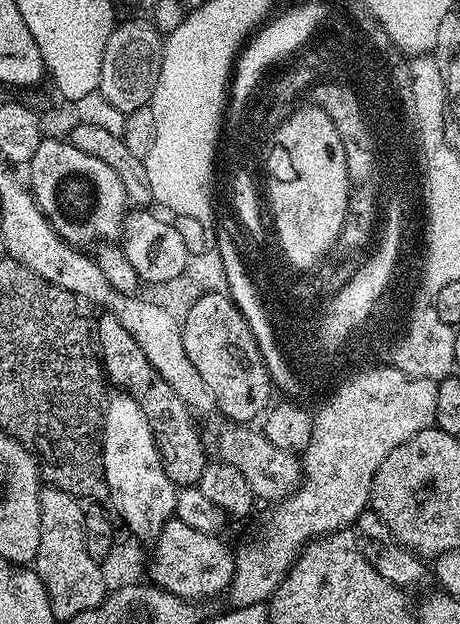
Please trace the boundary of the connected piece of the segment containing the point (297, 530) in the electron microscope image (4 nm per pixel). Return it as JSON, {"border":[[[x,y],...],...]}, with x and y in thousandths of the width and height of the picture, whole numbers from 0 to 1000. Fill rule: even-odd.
{"border":[[[826,593],[826,599],[796,603],[778,609],[770,622],[748,619],[739,631],[722,638],[698,657],[687,673],[687,694],[657,726],[657,771],[652,780],[615,804],[589,813],[591,825],[583,830],[583,851],[557,856],[541,869],[511,877],[513,920],[500,941],[507,973],[541,971],[563,965],[580,966],[591,950],[609,942],[626,913],[643,901],[652,883],[683,862],[702,856],[722,856],[728,849],[763,845],[789,817],[802,816],[809,796],[809,771],[839,731],[865,718],[865,712],[883,712],[891,699],[933,688],[946,673],[946,643],[952,641],[948,617],[933,612],[889,614],[872,607],[850,593]]]}

